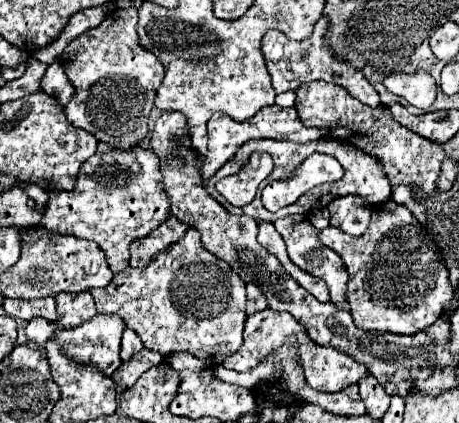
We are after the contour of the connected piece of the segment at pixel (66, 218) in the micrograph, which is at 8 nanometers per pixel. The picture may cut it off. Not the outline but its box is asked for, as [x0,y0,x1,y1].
[40,145,170,273]

